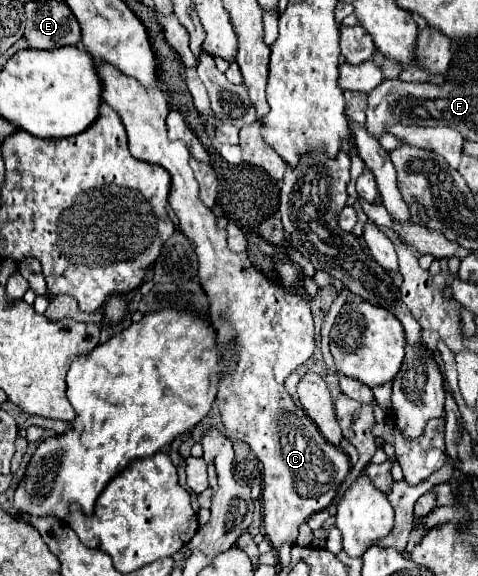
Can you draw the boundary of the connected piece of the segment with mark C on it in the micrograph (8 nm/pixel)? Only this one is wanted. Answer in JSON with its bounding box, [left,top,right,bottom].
[94,59,350,551]

